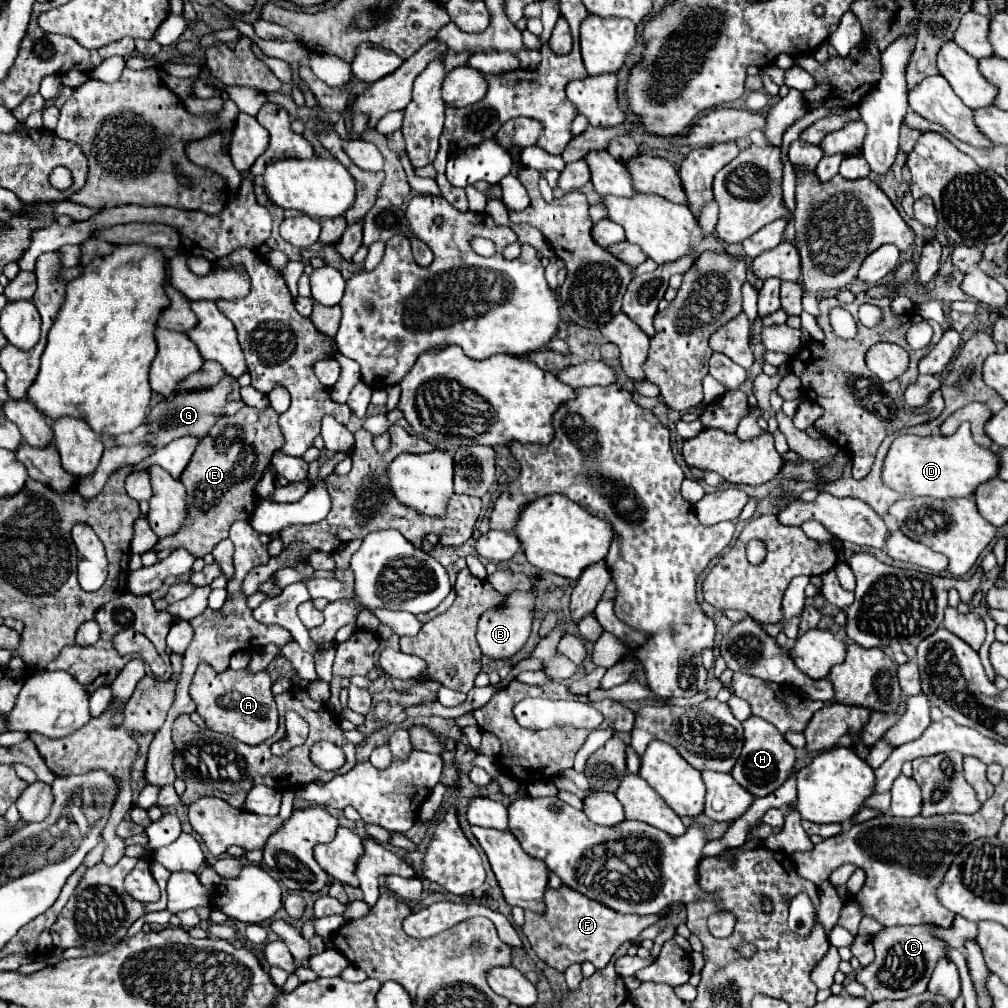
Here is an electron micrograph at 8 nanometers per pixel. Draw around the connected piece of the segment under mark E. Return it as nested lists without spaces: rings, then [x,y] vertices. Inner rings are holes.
[[[270,404],[264,410],[244,406],[240,412],[236,412],[234,416],[226,416],[226,420],[222,420],[222,424],[216,424],[210,430],[210,436],[206,436],[206,440],[202,440],[198,444],[194,456],[190,458],[190,462],[180,478],[180,482],[186,486],[186,492],[188,492],[186,502],[188,502],[190,516],[186,518],[186,524],[182,526],[182,530],[178,530],[178,534],[158,540],[158,544],[154,546],[156,552],[160,552],[164,548],[186,548],[194,556],[206,556],[208,552],[212,552],[212,548],[220,540],[228,538],[228,528],[236,520],[250,518],[250,512],[254,510],[254,504],[258,502],[258,498],[254,496],[254,484],[262,478],[262,472],[270,466],[270,456],[278,448],[284,446],[284,434],[280,430],[278,418],[280,418],[280,414]]]

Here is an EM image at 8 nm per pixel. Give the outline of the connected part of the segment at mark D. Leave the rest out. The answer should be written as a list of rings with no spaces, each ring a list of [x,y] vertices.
[[[962,424],[952,436],[912,436],[900,434],[882,466],[882,482],[904,496],[930,496],[930,498],[966,498],[972,496],[976,486],[998,474],[998,460],[992,450],[978,446],[970,436],[970,424]]]

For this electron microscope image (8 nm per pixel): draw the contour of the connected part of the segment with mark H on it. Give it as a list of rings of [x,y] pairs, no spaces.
[[[750,716],[748,720],[744,720],[744,748],[736,766],[732,768],[732,776],[742,788],[746,788],[754,796],[768,796],[794,774],[794,766],[796,750],[782,738],[782,734],[770,722],[758,716]]]

